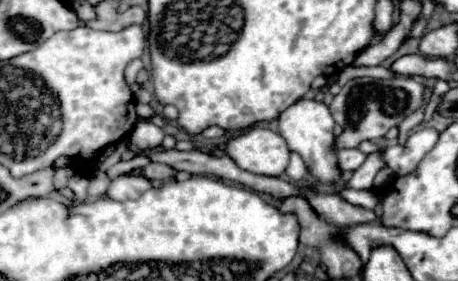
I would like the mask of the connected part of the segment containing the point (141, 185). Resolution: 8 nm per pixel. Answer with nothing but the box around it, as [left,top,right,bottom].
[106,174,152,200]

